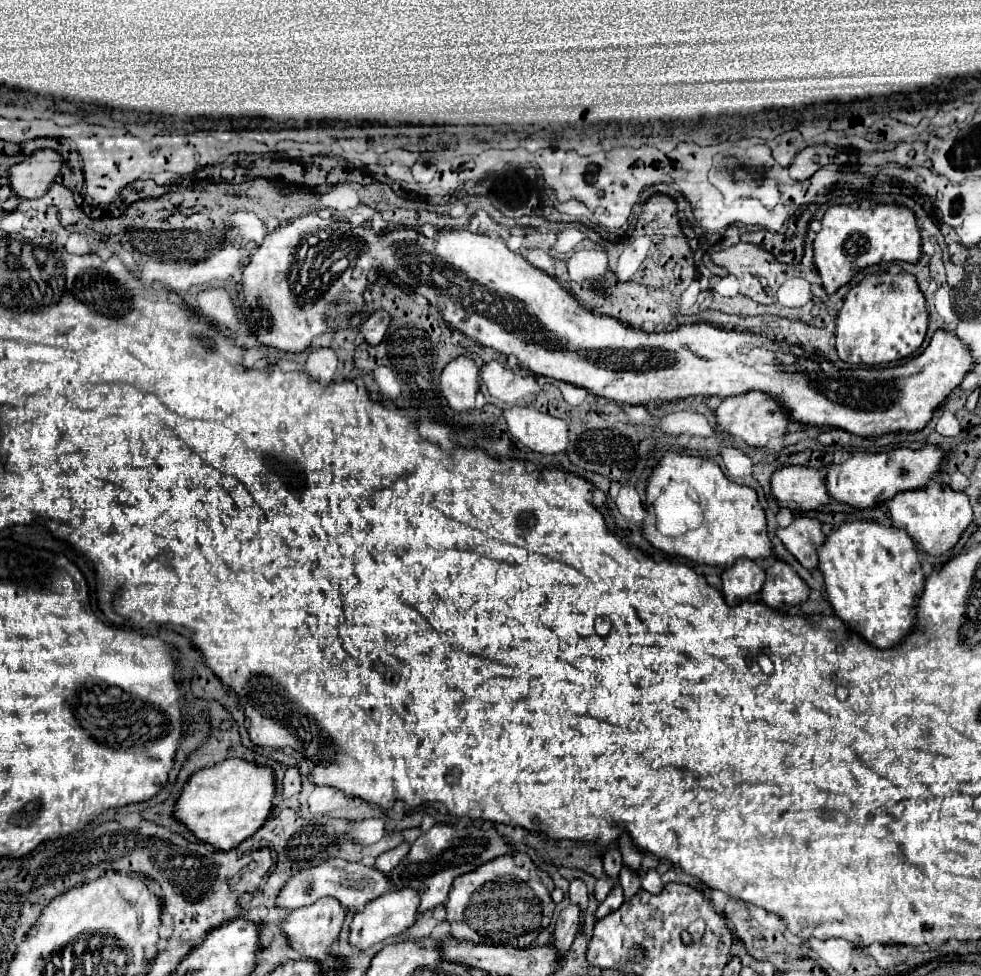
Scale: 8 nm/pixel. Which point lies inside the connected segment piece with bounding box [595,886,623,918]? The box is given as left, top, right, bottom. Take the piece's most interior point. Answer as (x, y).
(615, 899)

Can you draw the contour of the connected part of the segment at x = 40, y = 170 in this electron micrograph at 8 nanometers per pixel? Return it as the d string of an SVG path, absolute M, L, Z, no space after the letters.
M49 148L37 150L23 162L11 166L9 186L19 198L41 198L61 168L61 154Z

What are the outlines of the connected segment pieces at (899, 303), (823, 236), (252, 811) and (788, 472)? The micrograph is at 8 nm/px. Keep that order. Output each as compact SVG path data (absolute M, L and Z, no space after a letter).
M869 274L861 284L849 290L843 308L837 314L835 338L837 354L843 362L879 366L913 354L925 338L929 314L925 296L913 274Z
M879 204L869 210L851 206L829 206L821 224L823 228L817 234L813 248L815 248L815 266L821 274L823 288L827 294L837 292L863 268L881 262L915 264L921 258L919 226L913 212L907 206Z
M229 758L215 766L193 772L185 782L171 814L201 842L213 844L219 850L229 850L239 846L239 842L255 834L255 830L265 824L273 806L273 796L275 776L271 768L263 768L239 758Z
M785 466L771 474L771 494L779 508L819 510L827 504L825 478L815 468Z

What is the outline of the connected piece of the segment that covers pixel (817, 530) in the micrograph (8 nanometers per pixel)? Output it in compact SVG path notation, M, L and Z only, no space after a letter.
M795 518L787 528L775 530L777 538L785 548L805 566L807 570L817 568L817 548L825 542L821 522L815 518Z

